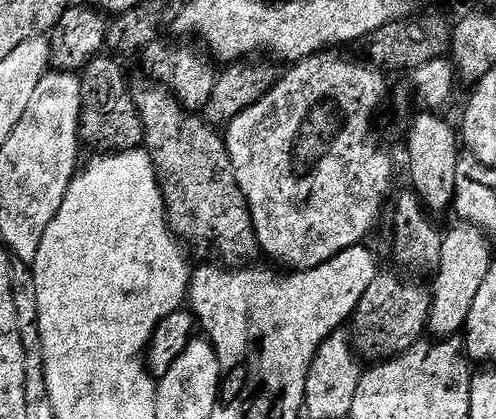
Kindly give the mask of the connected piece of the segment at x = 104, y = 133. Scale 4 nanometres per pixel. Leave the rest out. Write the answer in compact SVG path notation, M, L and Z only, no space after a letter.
M101 57L90 61L82 72L82 109L80 110L79 136L85 148L93 147L96 153L115 153L139 148L144 141L144 119L140 115L140 106L136 104L133 88L128 88L128 79L124 71L112 59Z

